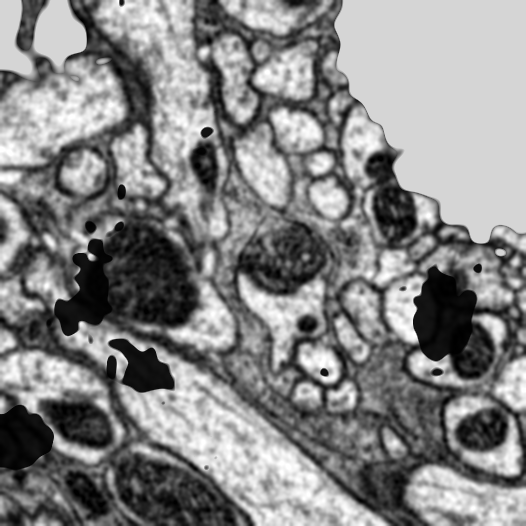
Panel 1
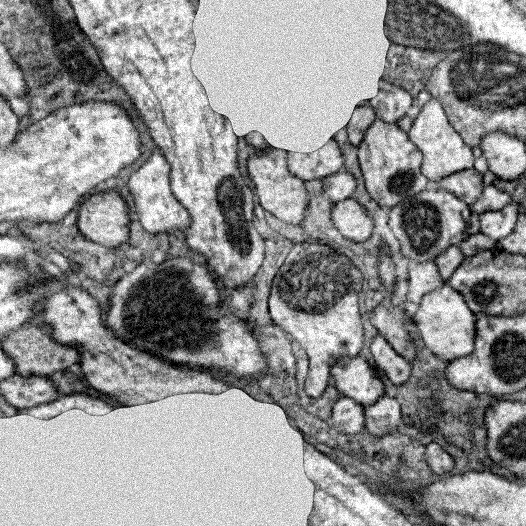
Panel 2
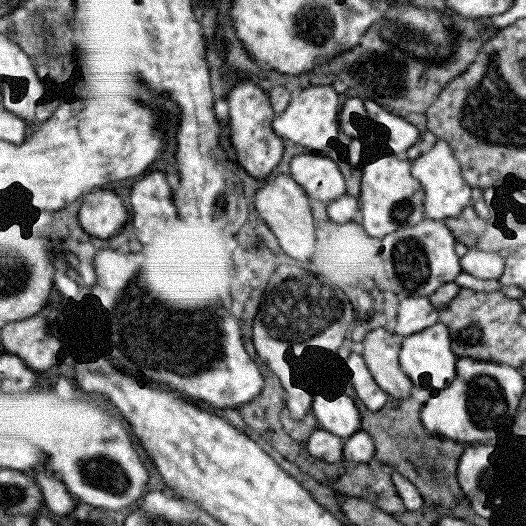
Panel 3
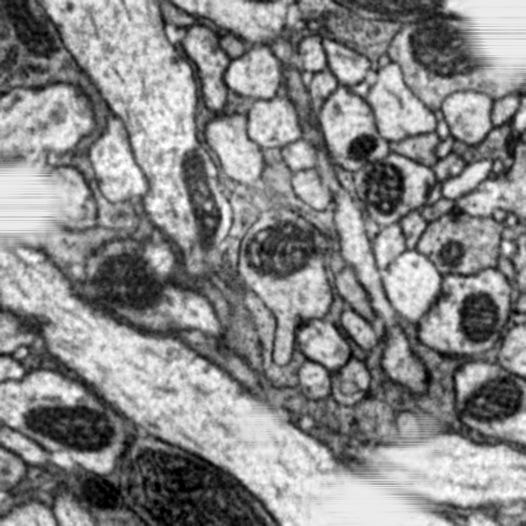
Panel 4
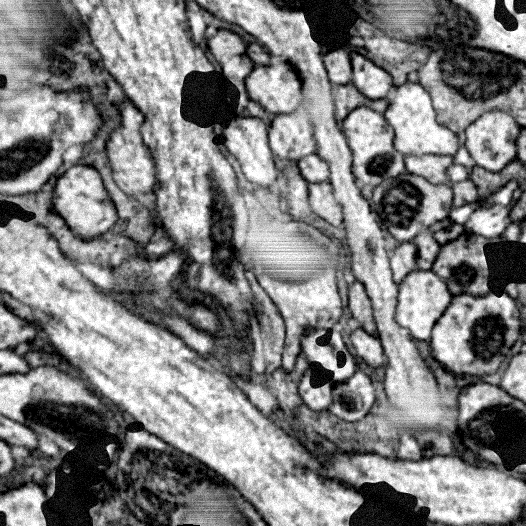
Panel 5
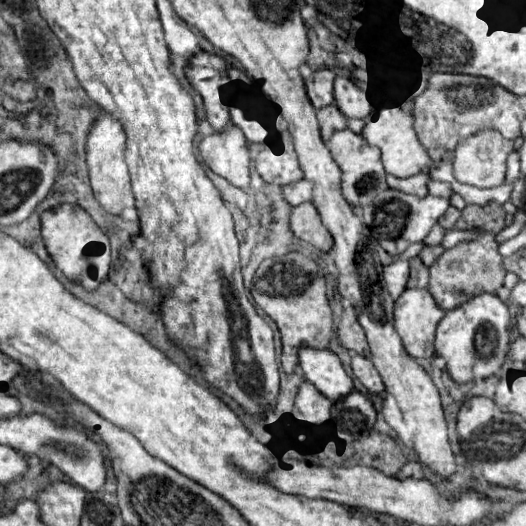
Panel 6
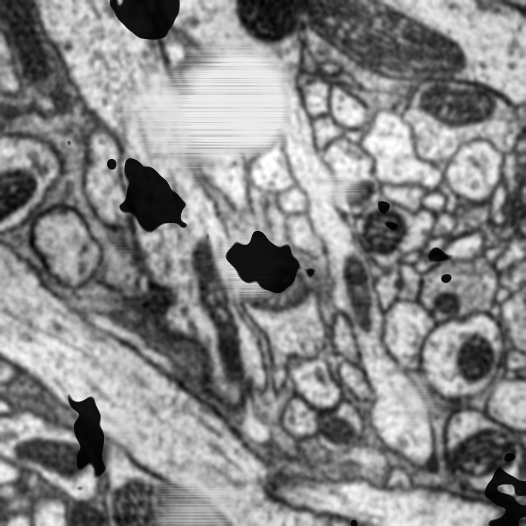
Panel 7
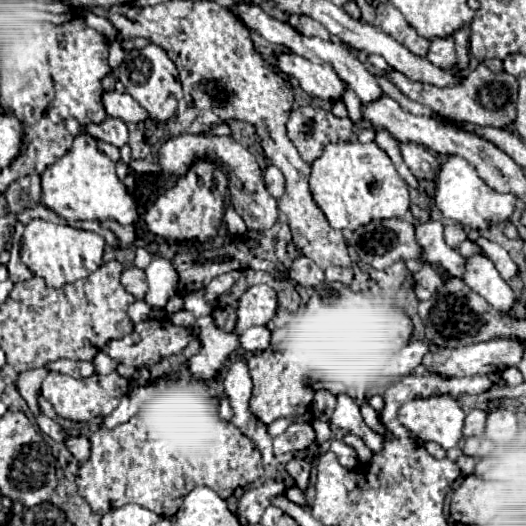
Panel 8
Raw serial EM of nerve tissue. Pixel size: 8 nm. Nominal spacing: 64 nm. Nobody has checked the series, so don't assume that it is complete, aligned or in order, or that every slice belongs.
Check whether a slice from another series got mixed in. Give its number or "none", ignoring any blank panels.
8

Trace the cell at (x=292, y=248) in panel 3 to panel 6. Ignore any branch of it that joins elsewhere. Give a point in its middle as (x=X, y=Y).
(x=227, y=152)

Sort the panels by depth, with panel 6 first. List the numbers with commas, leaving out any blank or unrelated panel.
6, 7, 5, 4, 2, 1, 3

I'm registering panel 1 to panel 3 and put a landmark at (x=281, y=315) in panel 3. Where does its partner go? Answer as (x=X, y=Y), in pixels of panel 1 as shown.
(x=266, y=266)

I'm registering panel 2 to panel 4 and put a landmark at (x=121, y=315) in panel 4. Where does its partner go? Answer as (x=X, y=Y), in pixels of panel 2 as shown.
(x=152, y=345)

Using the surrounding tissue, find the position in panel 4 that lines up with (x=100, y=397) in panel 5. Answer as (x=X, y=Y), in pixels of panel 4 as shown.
(x=95, y=400)

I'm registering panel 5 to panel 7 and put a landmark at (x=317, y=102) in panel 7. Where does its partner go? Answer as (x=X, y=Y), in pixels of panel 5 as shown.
(x=337, y=71)

